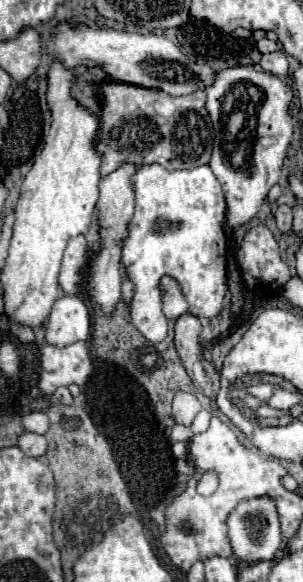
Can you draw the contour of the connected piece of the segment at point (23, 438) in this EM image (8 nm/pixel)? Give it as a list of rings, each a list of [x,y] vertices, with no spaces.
[[[24,432],[18,436],[18,444],[20,450],[24,450],[24,454],[32,456],[32,458],[40,458],[48,452],[48,442],[44,436],[40,434],[32,434],[32,432]]]

